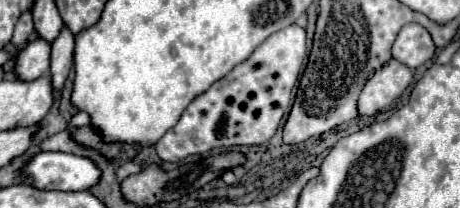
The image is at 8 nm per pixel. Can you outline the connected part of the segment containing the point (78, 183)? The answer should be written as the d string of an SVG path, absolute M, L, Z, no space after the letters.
M39 153L23 169L23 173L39 189L87 191L101 179L101 169L89 159L73 153Z

